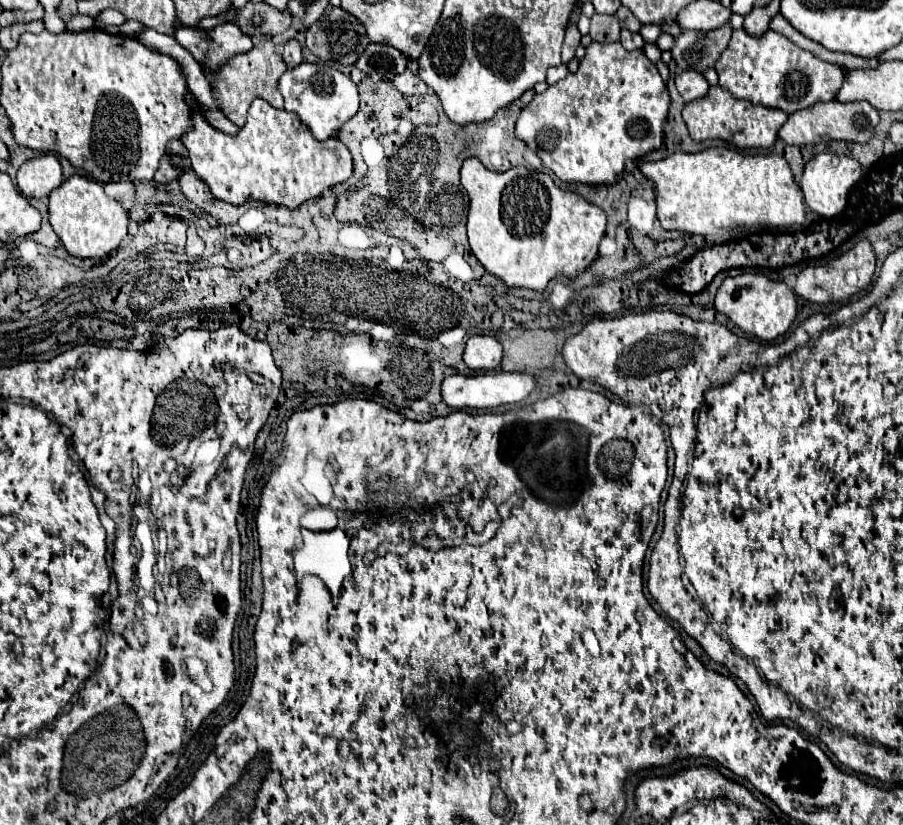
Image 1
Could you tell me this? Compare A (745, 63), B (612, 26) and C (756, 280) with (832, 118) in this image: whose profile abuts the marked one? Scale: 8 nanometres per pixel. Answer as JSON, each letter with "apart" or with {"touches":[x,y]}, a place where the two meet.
{"A":{"touches":[811,106]},"B":"apart","C":"apart"}

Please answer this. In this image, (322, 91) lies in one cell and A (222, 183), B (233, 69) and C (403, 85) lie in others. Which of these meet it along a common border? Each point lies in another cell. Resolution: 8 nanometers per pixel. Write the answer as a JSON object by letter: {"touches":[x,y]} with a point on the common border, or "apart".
{"A":{"touches":[307,127]},"B":{"touches":[279,89]},"C":"apart"}

